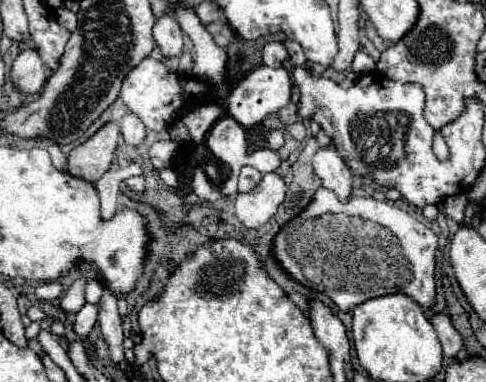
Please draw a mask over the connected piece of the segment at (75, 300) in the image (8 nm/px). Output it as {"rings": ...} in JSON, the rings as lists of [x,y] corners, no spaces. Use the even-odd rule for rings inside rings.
{"rings":[[[78,279],[66,291],[66,295],[62,297],[62,303],[60,303],[60,309],[64,313],[78,313],[82,309],[82,305],[86,303],[84,301],[84,285],[86,285],[86,279]]]}

